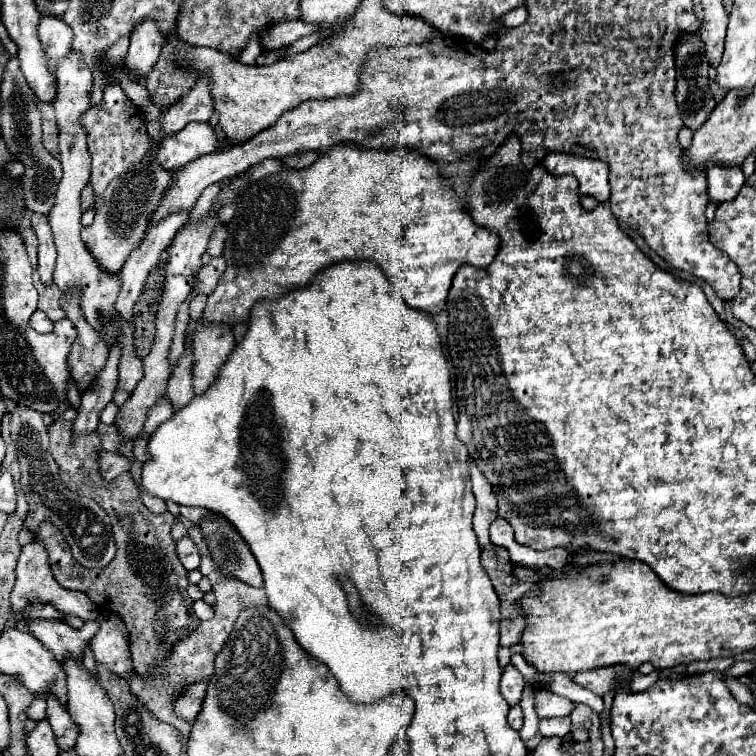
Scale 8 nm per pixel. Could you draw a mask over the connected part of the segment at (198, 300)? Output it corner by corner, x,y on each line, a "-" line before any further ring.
199,295
195,297
189,307
189,318
190,320
197,320
202,315
207,302
207,297
204,295

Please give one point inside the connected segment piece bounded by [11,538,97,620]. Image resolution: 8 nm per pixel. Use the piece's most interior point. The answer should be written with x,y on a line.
35,582

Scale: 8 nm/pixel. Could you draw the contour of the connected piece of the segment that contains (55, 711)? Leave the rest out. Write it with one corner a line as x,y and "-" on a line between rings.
47,698
47,720
57,736
57,746
61,750
71,748
79,736
79,726
73,722
67,706
57,698

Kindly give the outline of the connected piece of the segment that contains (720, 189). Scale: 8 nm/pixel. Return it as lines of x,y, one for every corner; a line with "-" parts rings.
707,166
707,196
715,204
729,202
735,198
745,184
741,170
719,170
719,166

